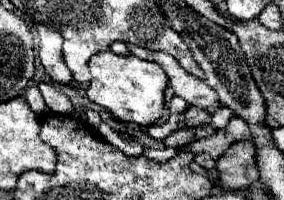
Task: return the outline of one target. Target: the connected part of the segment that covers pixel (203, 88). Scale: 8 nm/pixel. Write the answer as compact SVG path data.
M129 44L129 50L133 56L137 56L141 60L153 60L153 62L161 64L165 74L169 76L169 86L173 88L175 96L189 102L189 106L203 106L207 110L215 110L219 106L217 94L211 90L211 86L205 80L199 80L199 78L187 74L171 54L139 48L133 44Z

